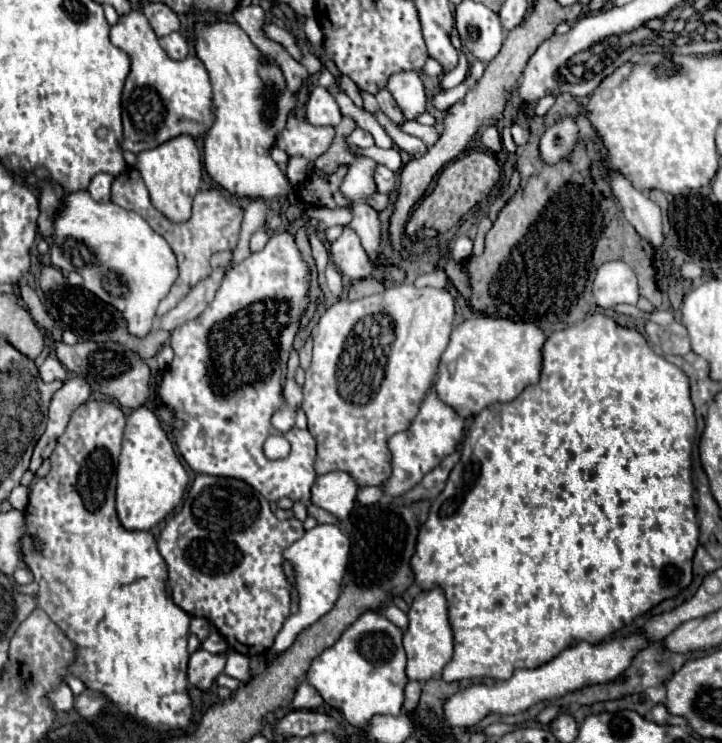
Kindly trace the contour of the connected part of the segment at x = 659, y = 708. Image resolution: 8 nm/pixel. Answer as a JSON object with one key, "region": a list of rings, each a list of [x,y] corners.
{"region":[[[656,704],[652,710],[650,710],[650,720],[654,722],[654,724],[666,724],[666,720],[668,720],[668,710],[666,710],[666,706],[664,704]]]}

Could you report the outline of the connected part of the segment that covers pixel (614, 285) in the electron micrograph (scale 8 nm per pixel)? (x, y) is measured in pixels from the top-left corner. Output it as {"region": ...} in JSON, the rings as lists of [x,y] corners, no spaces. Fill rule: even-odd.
{"region":[[[606,262],[594,278],[594,302],[600,308],[614,308],[616,304],[636,304],[638,282],[636,274],[624,262]]]}

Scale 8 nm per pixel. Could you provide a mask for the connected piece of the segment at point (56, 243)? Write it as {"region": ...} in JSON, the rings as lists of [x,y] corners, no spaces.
{"region":[[[88,190],[70,192],[56,210],[50,256],[52,264],[66,272],[74,270],[72,252],[66,246],[72,238],[82,242],[94,254],[94,262],[90,264],[92,276],[84,276],[84,288],[120,310],[128,322],[130,334],[140,338],[146,336],[152,330],[160,300],[170,292],[178,276],[176,256],[168,242],[136,212],[124,210],[112,202],[96,202]]]}

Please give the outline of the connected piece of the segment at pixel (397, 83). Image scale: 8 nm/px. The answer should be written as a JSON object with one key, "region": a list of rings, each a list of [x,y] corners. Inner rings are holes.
{"region":[[[416,70],[392,74],[386,88],[396,98],[398,108],[402,110],[404,118],[414,120],[418,114],[426,112],[426,94],[424,94],[424,86]]]}

